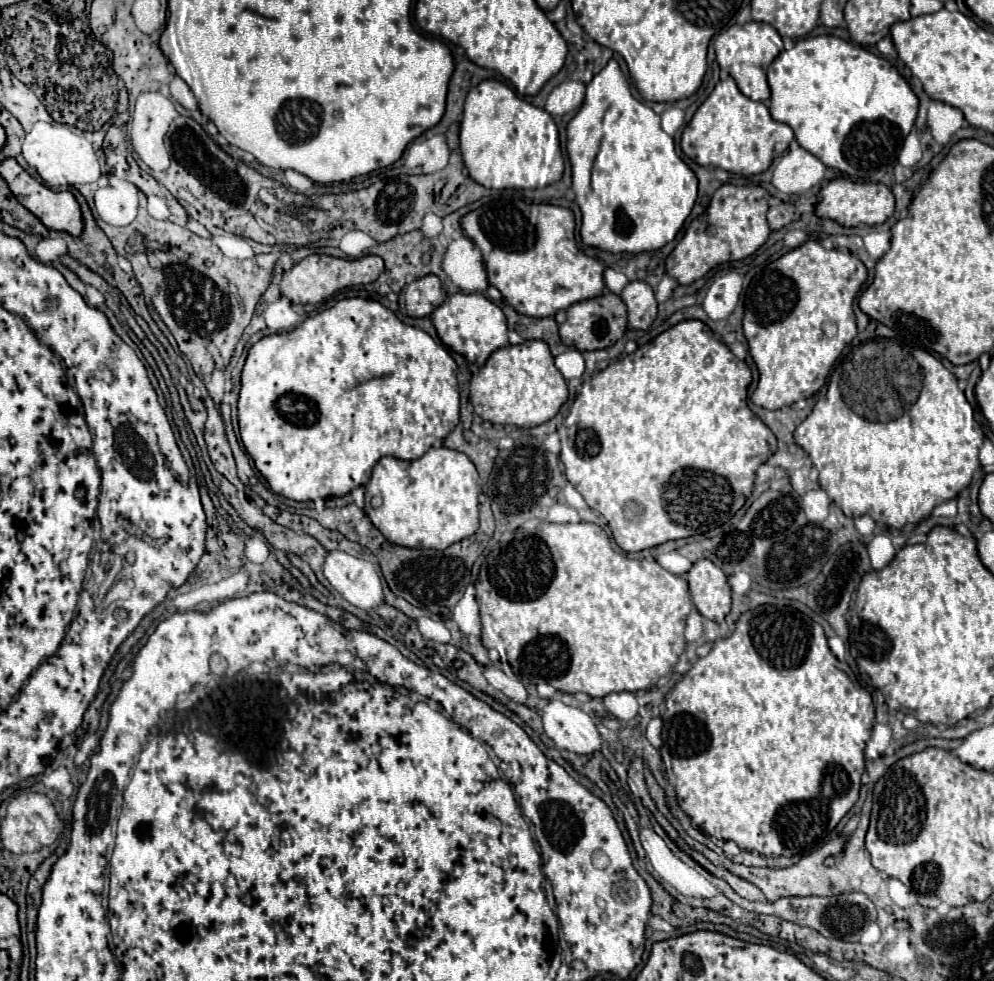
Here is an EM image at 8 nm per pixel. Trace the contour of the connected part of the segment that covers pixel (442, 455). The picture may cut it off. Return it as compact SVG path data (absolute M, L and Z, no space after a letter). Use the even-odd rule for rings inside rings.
M430 447L420 459L404 461L396 457L382 457L366 485L364 511L376 529L390 541L412 549L446 549L478 529L478 471L468 455L448 447Z

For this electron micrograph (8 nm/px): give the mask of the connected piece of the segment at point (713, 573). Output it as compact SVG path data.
M710 559L696 561L686 573L692 603L710 621L722 623L730 613L730 585L724 571Z

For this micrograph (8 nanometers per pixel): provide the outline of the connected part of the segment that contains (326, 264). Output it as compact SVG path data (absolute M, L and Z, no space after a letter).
M308 255L302 261L298 261L288 273L284 273L280 289L292 303L320 303L340 289L374 283L382 271L384 271L384 261L378 255L364 255L360 259L340 259L332 255Z

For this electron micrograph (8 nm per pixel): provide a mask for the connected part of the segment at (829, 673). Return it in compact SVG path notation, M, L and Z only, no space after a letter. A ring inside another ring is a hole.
M760 605L760 607L756 607L756 609L750 609L750 611L742 613L740 619L736 621L736 629L734 629L732 637L718 639L716 645L714 645L714 649L712 649L706 657L700 657L700 659L692 665L692 669L682 677L682 681L680 681L680 683L678 683L678 685L668 693L668 695L666 695L666 709L664 709L664 713L662 713L662 721L664 721L664 729L662 729L662 739L664 739L663 746L666 746L666 743L668 743L668 746L666 747L667 749L661 750L665 766L665 778L668 779L674 789L676 789L678 805L680 805L680 809L686 811L686 815L692 819L692 825L694 825L696 829L700 829L702 833L714 837L714 839L724 839L724 841L730 839L730 841L738 843L740 849L746 849L746 851L758 851L758 853L764 855L764 857L770 857L770 855L792 857L792 855L808 855L808 853L812 853L814 849L818 849L818 847L820 847L820 845L830 837L830 833L832 833L834 827L840 823L840 819L842 819L842 817L850 811L850 807L858 801L860 777L862 777L862 773L864 773L864 745L866 745L866 741L868 741L868 737L870 737L870 731L872 731L872 727L874 727L874 707L872 707L872 697L870 697L870 693L868 693L868 691L858 683L858 679L856 679L854 675L846 673L844 667L840 665L840 661L832 655L832 651L830 651L830 647L828 647L828 641L826 641L826 635L824 635L824 629L822 629L820 623L812 621L806 613L802 613L802 611L794 609L794 607Z

